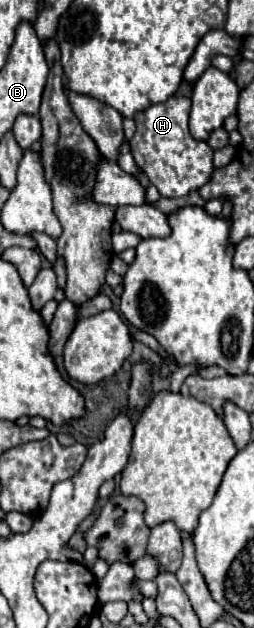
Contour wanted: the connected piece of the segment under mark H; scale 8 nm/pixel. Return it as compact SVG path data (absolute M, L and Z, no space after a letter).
M173 95L165 103L151 105L135 115L137 133L129 141L135 163L147 173L149 181L159 189L161 197L183 197L209 181L213 171L213 149L205 141L197 141L189 133L191 99Z

